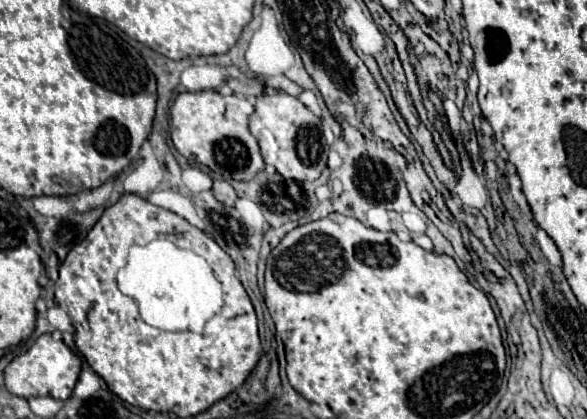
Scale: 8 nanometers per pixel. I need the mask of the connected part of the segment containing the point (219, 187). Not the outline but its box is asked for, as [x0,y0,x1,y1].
[213,178,237,206]

